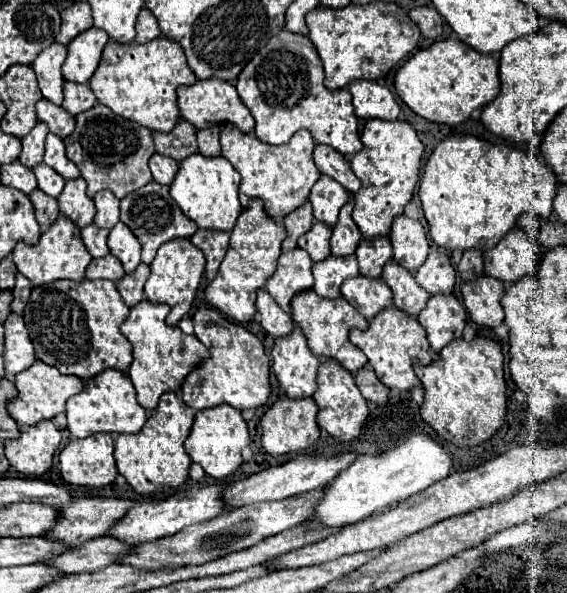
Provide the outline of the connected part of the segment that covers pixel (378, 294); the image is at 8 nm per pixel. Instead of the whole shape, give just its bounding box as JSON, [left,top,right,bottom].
[342,275,392,321]

